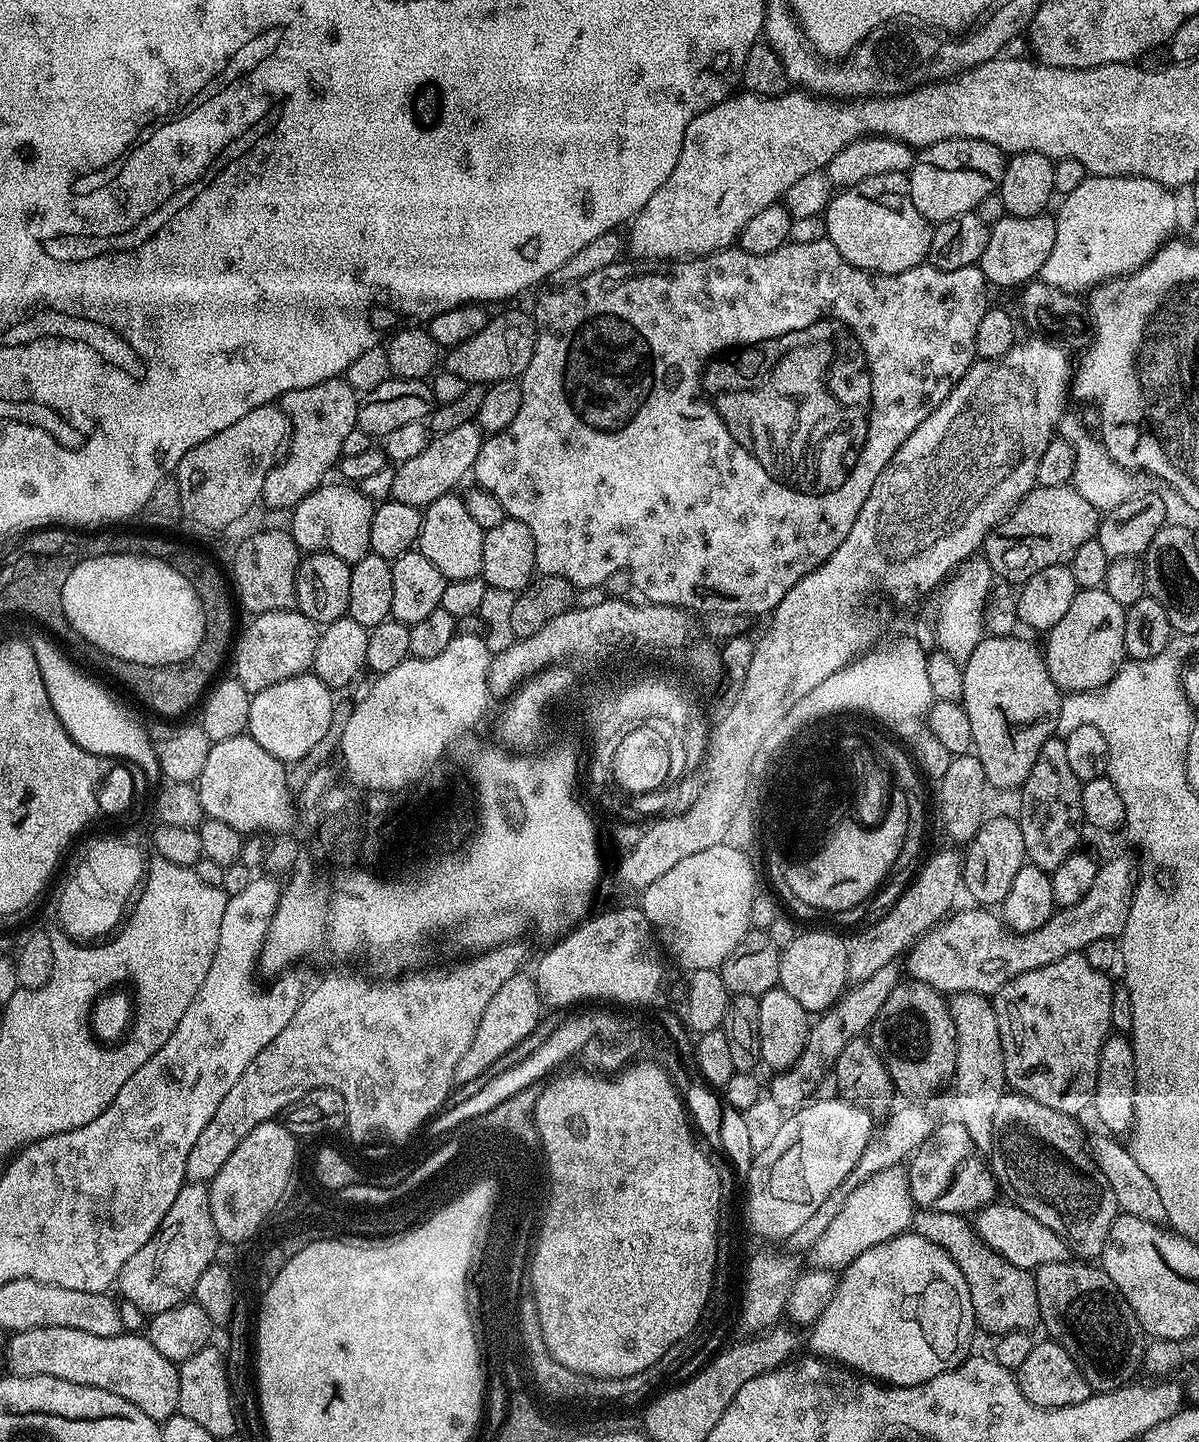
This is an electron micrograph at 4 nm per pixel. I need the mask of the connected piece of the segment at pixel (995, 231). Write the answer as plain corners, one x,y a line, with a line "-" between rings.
1005,214
997,224
989,227
986,250
982,250
978,267
985,281
989,285
997,284
1000,288
1018,287
1019,289
1037,279
1046,258
1050,258
1050,250
1054,250
1055,233
1056,221
1051,215
1010,216

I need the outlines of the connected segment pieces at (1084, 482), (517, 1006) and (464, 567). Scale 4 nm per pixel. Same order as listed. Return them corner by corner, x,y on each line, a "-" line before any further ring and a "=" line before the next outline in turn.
1066,412
1059,422
1057,433
1061,439
1070,442
1075,450
1075,468
1071,483
1086,502
1099,512
1105,512
1120,506
1130,497
1145,491
1153,491
1156,483
1153,477
1144,472
1133,472
1127,467
1115,463
1101,441
1086,428
1085,424
1072,412
=
517,974
506,978
502,986
498,986
498,994
490,998
486,1010
482,1010
482,1018
478,1022
478,1030
474,1030
474,1042
470,1042
470,1050
462,1054
458,1066
454,1066
453,1085
464,1085
490,1069
507,1051
516,1046
530,1034
542,1017
542,1001
536,981
531,975
=
456,494
442,495
425,507
422,515
424,521
420,527
418,551
430,558
434,566
438,566
445,581
480,576
485,529
470,518
470,510
464,505
463,499
459,495
456,497

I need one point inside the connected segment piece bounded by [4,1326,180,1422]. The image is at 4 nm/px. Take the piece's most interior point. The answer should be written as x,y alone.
127,1365

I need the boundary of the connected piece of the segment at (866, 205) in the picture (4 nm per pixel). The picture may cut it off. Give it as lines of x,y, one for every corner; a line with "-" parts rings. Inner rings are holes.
887,172
866,178
837,191
822,214
827,240
856,268
873,274
898,274
917,268
928,259
933,225
922,214
908,193
903,172

